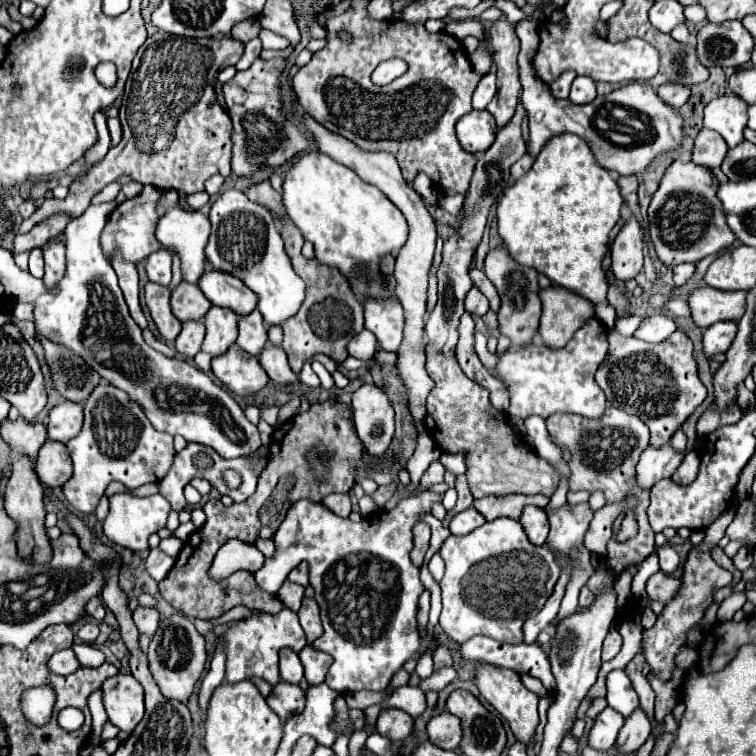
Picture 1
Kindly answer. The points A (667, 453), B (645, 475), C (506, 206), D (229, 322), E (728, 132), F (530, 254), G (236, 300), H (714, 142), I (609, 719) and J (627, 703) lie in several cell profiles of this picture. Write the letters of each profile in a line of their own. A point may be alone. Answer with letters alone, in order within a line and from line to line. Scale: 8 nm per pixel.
A B
C F
D
E
G
H
I
J

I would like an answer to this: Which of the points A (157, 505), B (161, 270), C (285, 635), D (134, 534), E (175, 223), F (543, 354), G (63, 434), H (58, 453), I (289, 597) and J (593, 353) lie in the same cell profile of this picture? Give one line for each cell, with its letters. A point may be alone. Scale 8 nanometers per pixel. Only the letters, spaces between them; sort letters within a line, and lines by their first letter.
A D
B
C
E
F J
G
H
I

